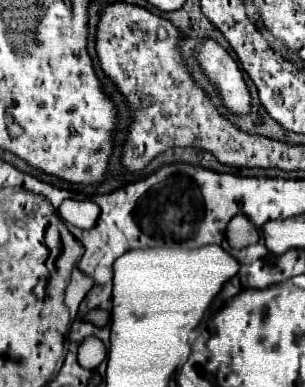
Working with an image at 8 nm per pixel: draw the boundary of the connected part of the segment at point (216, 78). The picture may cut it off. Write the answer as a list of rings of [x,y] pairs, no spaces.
[[[214,40],[200,44],[200,66],[204,74],[210,74],[210,84],[220,96],[226,110],[238,118],[252,114],[250,90],[242,78],[238,64],[230,54]]]

